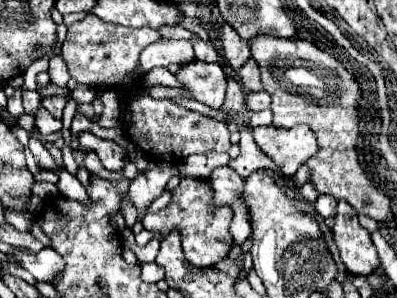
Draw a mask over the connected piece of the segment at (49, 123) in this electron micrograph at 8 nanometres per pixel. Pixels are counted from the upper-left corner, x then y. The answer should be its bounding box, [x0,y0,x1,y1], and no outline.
[35,107,63,134]

